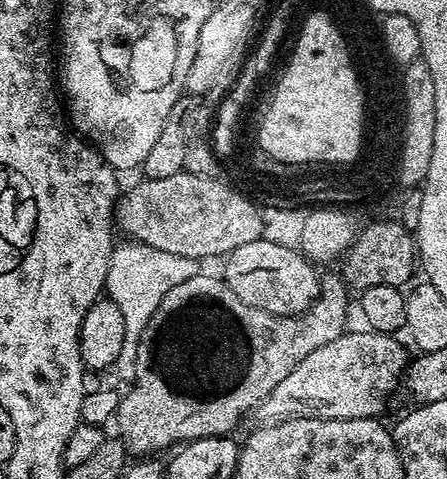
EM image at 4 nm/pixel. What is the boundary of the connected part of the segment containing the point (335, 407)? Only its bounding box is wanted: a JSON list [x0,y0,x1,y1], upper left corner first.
[256,328,408,424]

